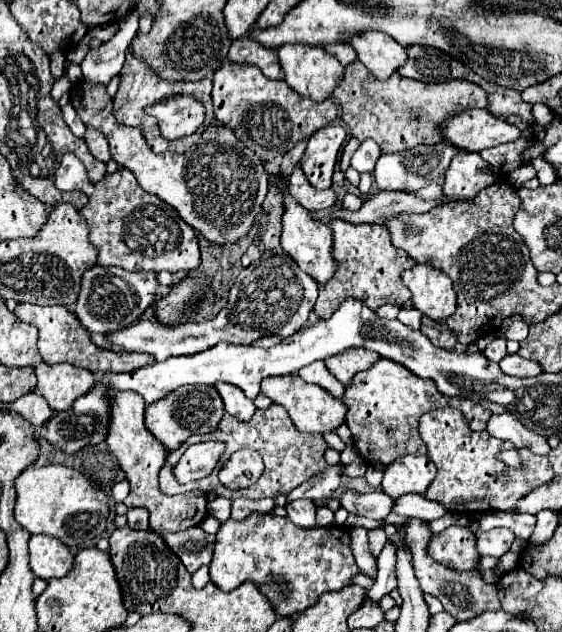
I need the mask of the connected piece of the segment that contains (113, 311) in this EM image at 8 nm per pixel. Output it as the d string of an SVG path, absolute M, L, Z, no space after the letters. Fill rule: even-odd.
M99 266L87 268L81 278L81 292L75 302L75 316L81 326L89 332L115 332L117 328L125 328L141 318L141 314L153 304L157 296L157 280L153 272L129 272L117 266Z

